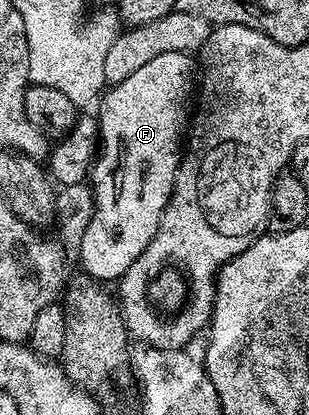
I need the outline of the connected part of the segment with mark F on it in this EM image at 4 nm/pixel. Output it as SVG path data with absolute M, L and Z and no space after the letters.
M162 53L162 57L154 57L154 61L142 65L142 69L137 69L131 77L126 77L126 81L111 84L101 94L98 100L100 145L91 170L94 179L96 175L96 183L91 184L94 206L86 233L82 233L78 241L80 263L84 266L85 276L96 281L119 281L154 237L162 213L172 196L176 170L180 168L193 99L194 59L192 55L182 53Z

